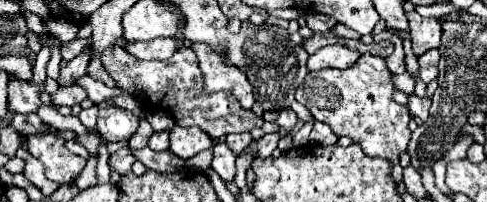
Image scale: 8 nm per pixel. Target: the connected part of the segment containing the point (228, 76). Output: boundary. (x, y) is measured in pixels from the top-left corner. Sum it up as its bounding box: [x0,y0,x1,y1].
[192,43,254,109]

